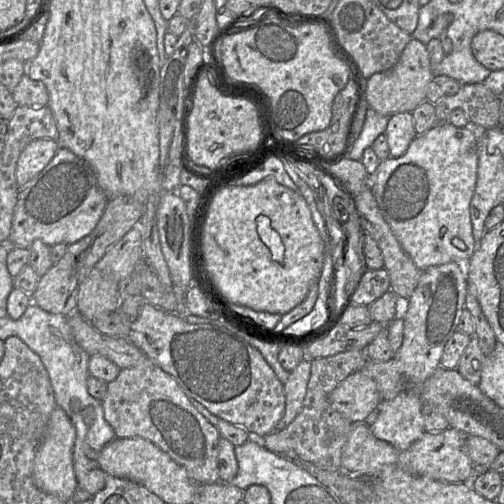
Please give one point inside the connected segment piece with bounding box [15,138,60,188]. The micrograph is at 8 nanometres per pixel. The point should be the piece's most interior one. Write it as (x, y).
(36, 155)

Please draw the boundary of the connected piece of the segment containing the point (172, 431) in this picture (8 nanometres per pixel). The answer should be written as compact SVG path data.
M145 358L138 364L120 370L115 380L107 384L107 392L101 401L104 418L113 428L116 438L144 438L167 453L176 463L185 468L188 476L199 484L213 484L220 481L217 451L220 433L217 426L207 420L191 403L175 379Z

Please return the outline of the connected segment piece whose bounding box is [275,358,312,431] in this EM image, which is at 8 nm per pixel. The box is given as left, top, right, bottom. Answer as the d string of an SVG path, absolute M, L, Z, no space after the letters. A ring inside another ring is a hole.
M303 359L295 369L289 372L287 381L283 384L285 394L285 411L277 423L275 431L286 428L300 413L306 396L311 375L311 359Z

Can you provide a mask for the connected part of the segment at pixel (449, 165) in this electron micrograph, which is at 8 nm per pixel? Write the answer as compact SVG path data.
M437 123L432 129L424 134L417 134L411 142L406 153L398 158L390 157L382 160L374 174L370 175L370 188L377 201L381 214L389 225L391 231L399 241L403 250L413 260L415 265L421 270L434 267L449 262L467 263L475 251L475 241L472 233L470 218L470 202L472 200L477 181L478 169L478 149L477 149L477 129L472 126L458 128L451 123Z

